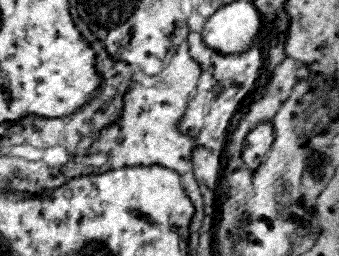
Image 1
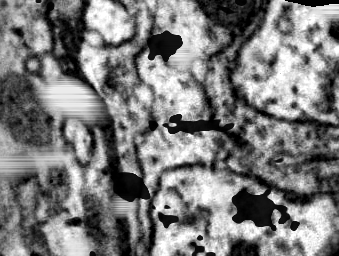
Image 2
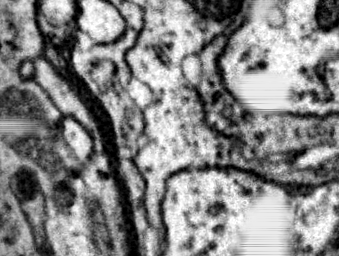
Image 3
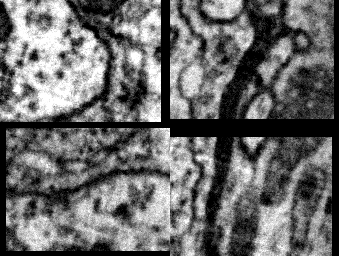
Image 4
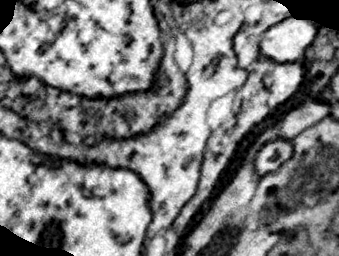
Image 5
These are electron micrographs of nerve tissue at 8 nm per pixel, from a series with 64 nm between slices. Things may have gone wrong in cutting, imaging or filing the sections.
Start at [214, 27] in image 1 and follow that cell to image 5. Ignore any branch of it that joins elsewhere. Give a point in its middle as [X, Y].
[285, 42]

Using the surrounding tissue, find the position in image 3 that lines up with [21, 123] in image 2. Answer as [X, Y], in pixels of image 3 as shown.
[21, 136]

